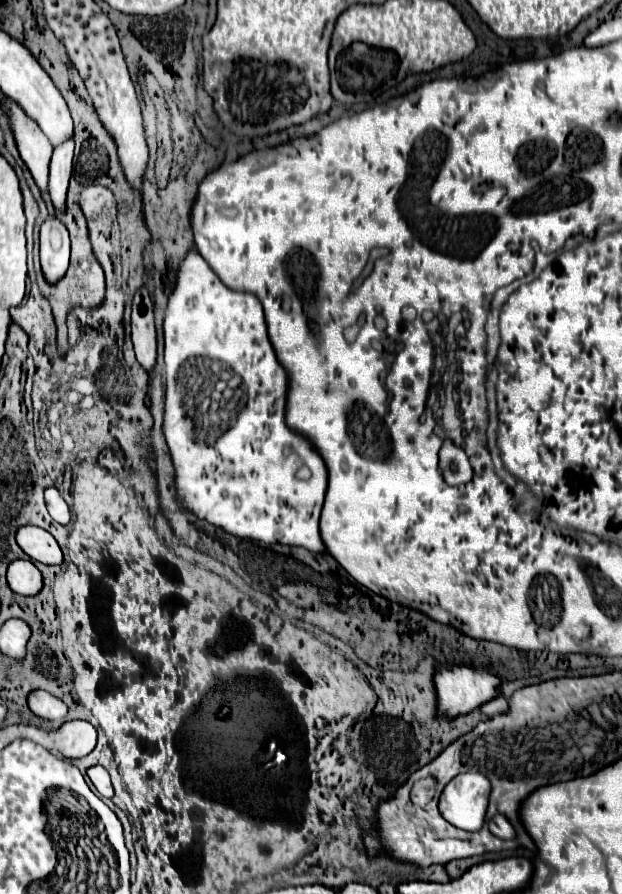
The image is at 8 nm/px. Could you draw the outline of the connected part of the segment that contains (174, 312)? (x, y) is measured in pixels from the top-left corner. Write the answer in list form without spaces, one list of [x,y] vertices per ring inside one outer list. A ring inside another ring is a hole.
[[[192,250],[180,262],[174,292],[168,298],[164,344],[164,434],[176,468],[176,496],[180,506],[234,536],[260,540],[266,546],[280,542],[324,552],[318,520],[326,492],[326,466],[312,444],[284,424],[288,376],[268,340],[260,300],[254,294],[226,288],[206,260]],[[302,468],[310,472],[308,478],[298,478],[298,470]]]

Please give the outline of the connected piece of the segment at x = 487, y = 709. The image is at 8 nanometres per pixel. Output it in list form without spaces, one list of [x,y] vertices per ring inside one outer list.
[[[496,696],[496,698],[492,698],[490,702],[486,702],[486,704],[482,704],[480,706],[480,710],[484,712],[484,714],[488,714],[488,716],[496,716],[496,714],[504,714],[504,712],[508,712],[508,700],[504,698],[504,696]]]

